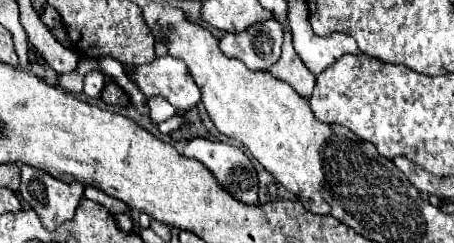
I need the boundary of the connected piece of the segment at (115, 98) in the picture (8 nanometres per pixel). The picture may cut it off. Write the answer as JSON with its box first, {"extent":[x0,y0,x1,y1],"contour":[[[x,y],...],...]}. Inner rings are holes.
{"extent":[100,81,128,107],"contour":[[[110,81],[110,83],[102,89],[100,101],[104,101],[106,105],[120,105],[120,107],[126,107],[126,105],[128,105],[128,95],[126,95],[116,83]]]}

